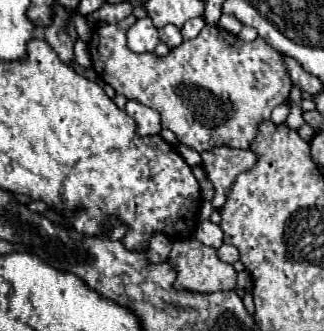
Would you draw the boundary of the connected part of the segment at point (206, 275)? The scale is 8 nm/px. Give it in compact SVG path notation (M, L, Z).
M185 237L173 243L173 249L169 253L169 265L177 271L177 279L173 283L175 289L185 291L197 291L197 293L215 293L215 291L227 291L235 287L237 271L233 265L219 261L217 251L213 247L207 247L199 243L195 237Z

